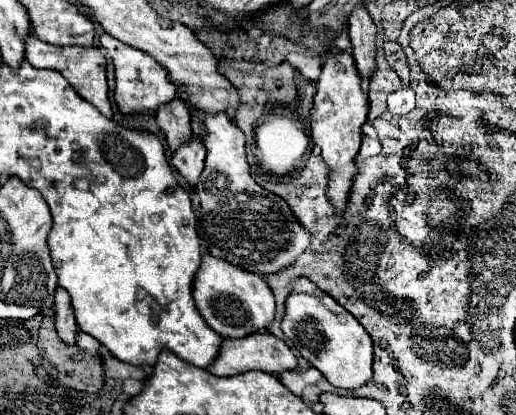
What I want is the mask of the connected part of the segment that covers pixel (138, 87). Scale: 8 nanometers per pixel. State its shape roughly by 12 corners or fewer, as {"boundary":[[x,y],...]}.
{"boundary":[[99,41],[115,65],[115,101],[123,113],[155,113],[175,85],[151,55]]}

